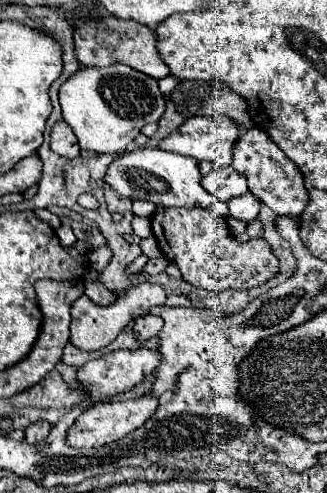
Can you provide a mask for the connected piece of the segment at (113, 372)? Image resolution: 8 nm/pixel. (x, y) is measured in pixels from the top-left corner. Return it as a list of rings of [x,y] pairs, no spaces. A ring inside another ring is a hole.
[[[140,348],[140,350],[114,350],[98,360],[90,360],[78,370],[78,380],[84,390],[90,392],[90,400],[104,400],[108,396],[126,392],[134,388],[142,378],[152,374],[160,364],[162,364],[162,354],[160,350],[152,348]]]

